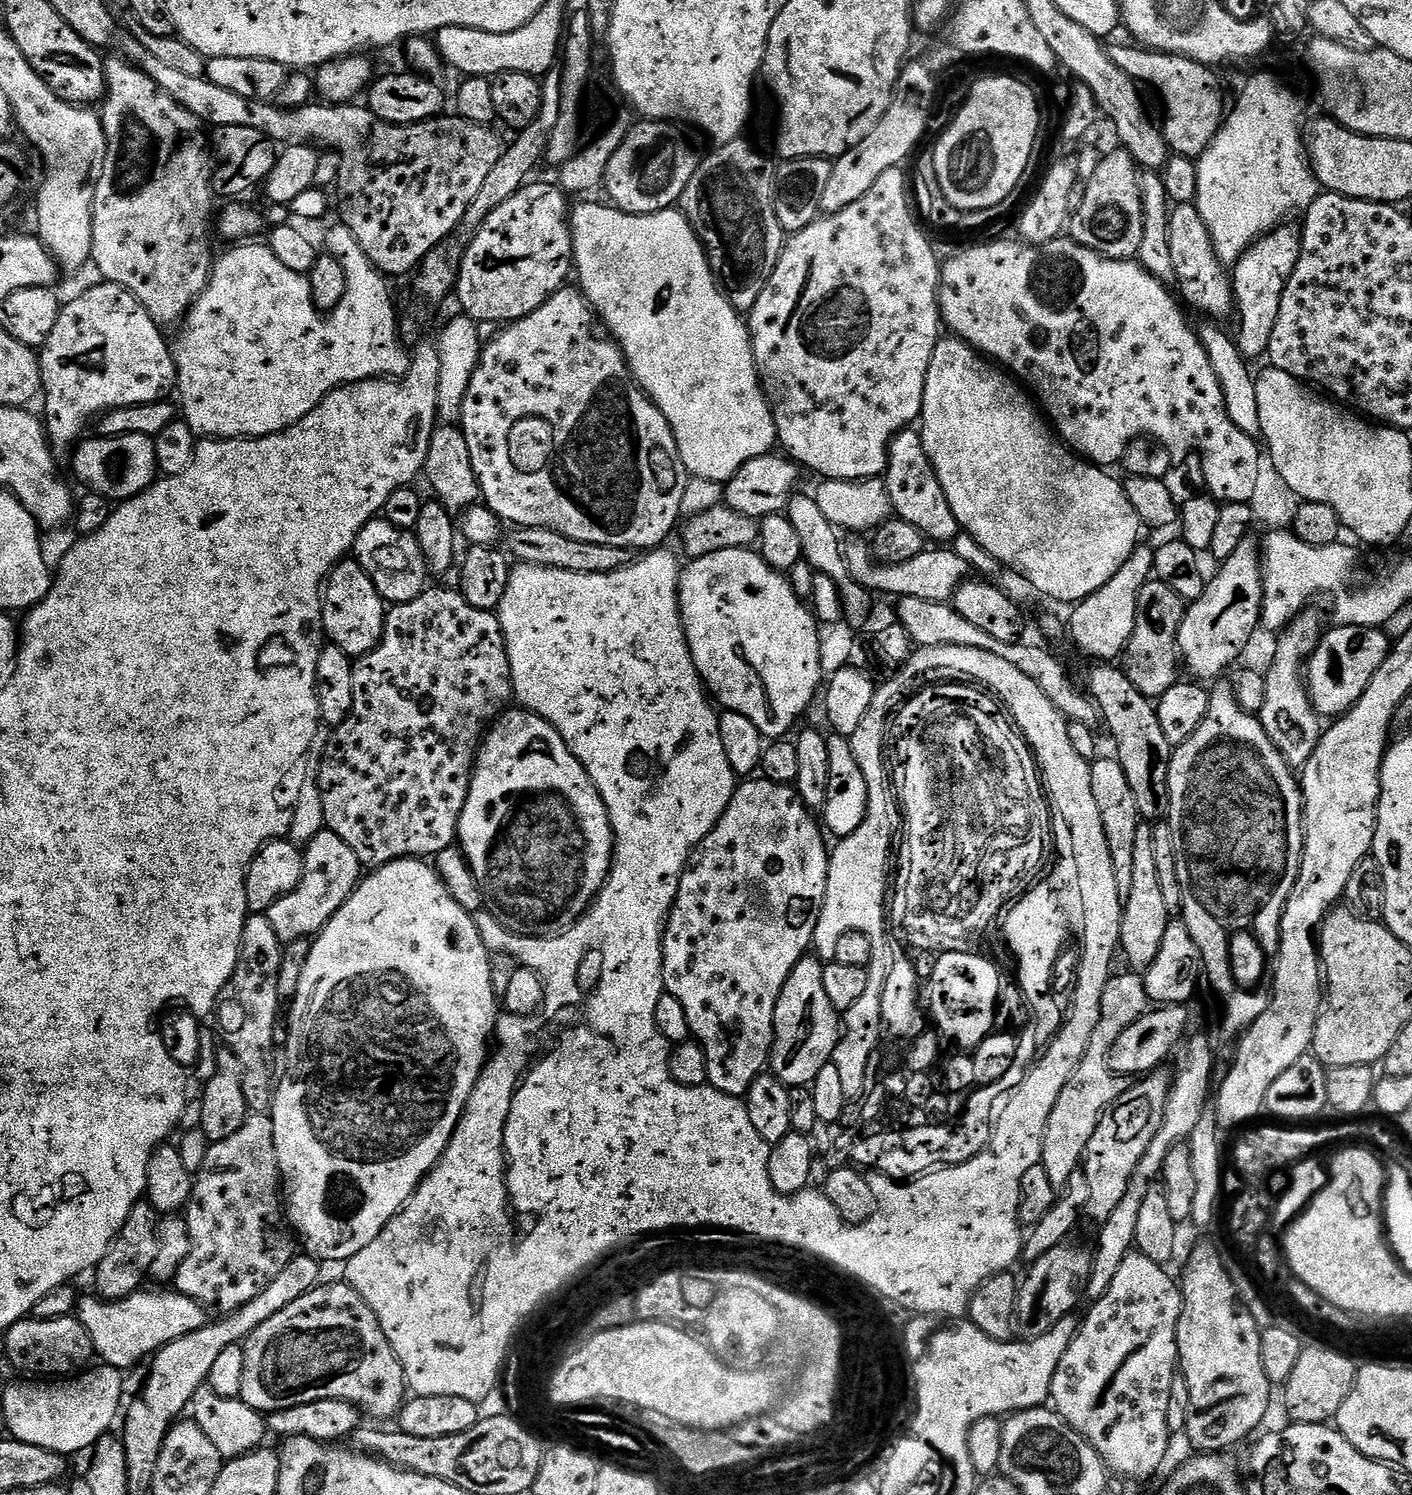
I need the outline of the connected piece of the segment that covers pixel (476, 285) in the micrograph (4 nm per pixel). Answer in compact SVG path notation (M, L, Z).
M555 183L529 184L506 198L484 219L484 225L471 233L472 241L467 241L454 289L455 299L460 299L464 307L463 315L477 322L521 320L569 283L574 257L567 199L563 188Z

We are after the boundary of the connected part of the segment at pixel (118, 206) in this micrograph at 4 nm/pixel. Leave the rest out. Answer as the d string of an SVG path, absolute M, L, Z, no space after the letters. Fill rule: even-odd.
M123 55L104 60L106 95L102 119L106 134L106 158L102 178L94 194L92 225L94 246L91 263L103 279L133 292L142 306L161 326L179 325L189 308L206 290L212 277L212 232L214 236L214 189L210 179L210 150L205 125L186 110L141 68Z

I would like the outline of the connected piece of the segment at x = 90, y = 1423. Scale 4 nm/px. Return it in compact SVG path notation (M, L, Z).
M101 1363L99 1365L100 1368L96 1368L97 1366L89 1367L87 1370L81 1371L79 1374L73 1375L71 1378L52 1378L52 1379L44 1379L44 1378L20 1378L20 1381L17 1384L12 1384L8 1389L4 1392L4 1424L8 1427L7 1435L11 1437L13 1440L21 1440L22 1442L26 1442L30 1446L42 1446L42 1450L46 1450L47 1452L56 1452L59 1456L65 1458L72 1458L72 1455L75 1452L84 1452L87 1453L89 1449L91 1449L95 1444L98 1443L99 1440L103 1436L109 1435L112 1423L117 1420L122 1412L122 1404L120 1408L120 1399L124 1396L124 1376L125 1373L121 1371L119 1368L111 1368L106 1363Z

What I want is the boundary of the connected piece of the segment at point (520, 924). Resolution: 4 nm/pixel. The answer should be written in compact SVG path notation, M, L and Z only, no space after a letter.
M519 706L505 711L491 725L490 731L481 743L476 766L472 770L472 785L468 791L466 806L462 810L458 844L468 859L468 865L472 868L474 878L482 890L487 911L496 916L498 922L502 922L502 926L506 926L511 932L517 932L519 936L555 936L578 923L591 908L593 900L603 890L604 883L608 880L614 847L612 823L608 811L594 782L588 777L588 771L580 765L578 758L574 758L574 754L568 749L558 730L550 726L550 722L546 722L538 714L524 711Z

